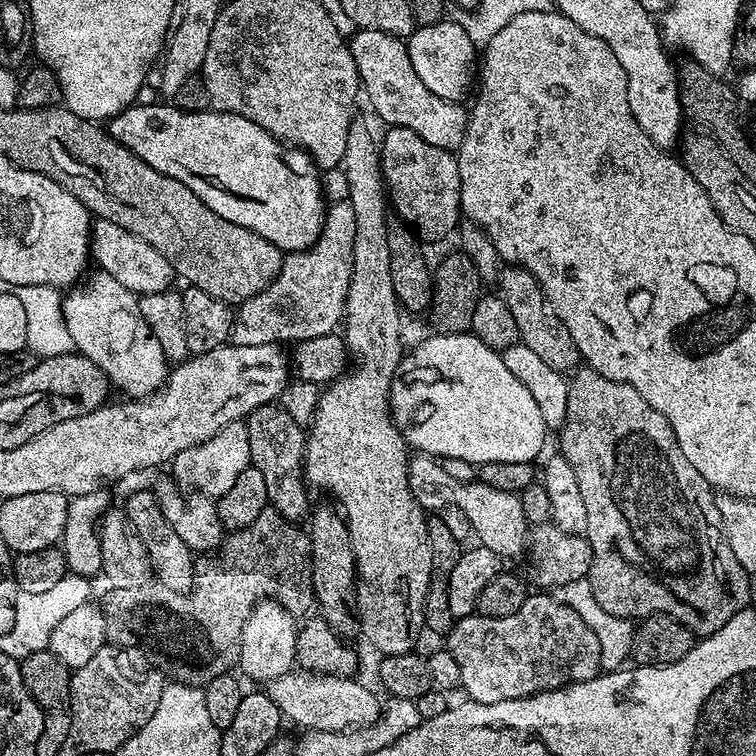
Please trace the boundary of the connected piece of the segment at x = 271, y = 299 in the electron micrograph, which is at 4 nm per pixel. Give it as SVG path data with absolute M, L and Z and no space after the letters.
M340 198L327 205L326 215L324 217L324 225L320 231L320 236L315 240L309 248L304 248L301 252L289 252L284 256L282 266L278 270L278 274L274 278L274 282L270 282L270 286L266 286L266 290L262 290L258 294L254 294L254 298L244 301L235 309L232 317L232 335L231 343L238 346L262 346L263 344L279 344L285 345L286 340L291 342L299 342L301 340L309 340L310 338L322 338L323 336L333 335L341 327L344 318L344 307L346 306L346 298L350 290L350 278L352 277L352 263L354 262L354 206L350 206L347 198Z

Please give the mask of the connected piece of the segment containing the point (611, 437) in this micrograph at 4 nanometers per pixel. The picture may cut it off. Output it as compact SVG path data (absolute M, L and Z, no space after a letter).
M587 366L577 367L568 380L566 422L558 429L558 436L560 436L559 455L564 456L566 462L574 468L579 493L582 494L583 505L587 511L586 535L592 547L592 565L586 579L594 590L594 598L598 598L598 606L602 606L606 614L643 618L661 612L670 618L678 618L682 626L689 628L697 637L703 638L722 630L722 626L726 626L726 622L730 622L734 614L738 614L753 603L752 584L748 581L751 580L750 573L741 566L738 558L734 558L734 550L730 550L727 540L724 539L724 527L720 525L716 505L717 493L712 485L706 482L706 478L702 478L702 474L698 474L698 470L690 466L686 454L682 454L670 422L662 418L662 414L658 414L658 410L654 410L654 406L650 406L650 402L646 402L646 398L642 398L638 390L634 390L634 386L626 382L614 382Z

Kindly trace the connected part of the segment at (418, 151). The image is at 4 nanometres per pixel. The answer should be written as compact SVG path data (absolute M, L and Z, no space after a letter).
M409 128L387 129L380 141L380 165L384 171L386 195L395 215L403 220L421 241L440 240L457 231L460 211L458 162L449 149L430 146Z

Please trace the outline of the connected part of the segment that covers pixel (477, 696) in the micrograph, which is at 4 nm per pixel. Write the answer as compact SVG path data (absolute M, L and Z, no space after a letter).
M529 595L528 601L514 614L506 618L490 618L473 614L461 616L447 633L446 651L458 662L459 687L474 704L493 704L532 696L535 692L553 692L555 688L567 688L570 684L586 682L601 675L600 647L598 638L590 626L568 604L563 604L555 595Z

